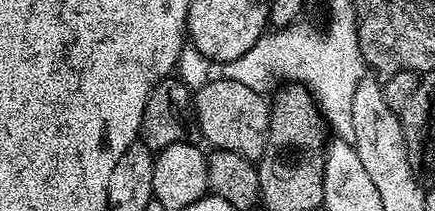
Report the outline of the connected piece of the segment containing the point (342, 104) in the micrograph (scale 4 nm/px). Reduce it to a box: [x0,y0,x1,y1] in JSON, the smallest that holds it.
[221,26,366,146]

